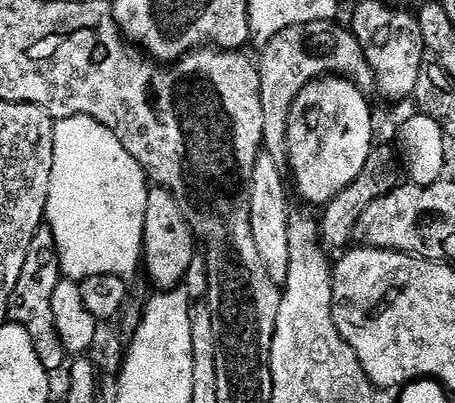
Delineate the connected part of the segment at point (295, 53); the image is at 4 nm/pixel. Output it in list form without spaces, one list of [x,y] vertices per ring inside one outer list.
[[[327,19],[326,21],[310,21],[306,25],[294,25],[290,29],[282,29],[268,43],[263,44],[264,51],[258,55],[260,69],[260,100],[262,101],[262,137],[264,138],[263,150],[272,159],[283,160],[286,155],[286,140],[288,138],[288,118],[290,109],[302,93],[306,85],[310,85],[316,79],[322,79],[326,75],[338,75],[352,80],[357,87],[364,89],[373,82],[374,76],[366,57],[362,53],[362,45],[352,36],[347,26],[339,27],[339,22]]]

